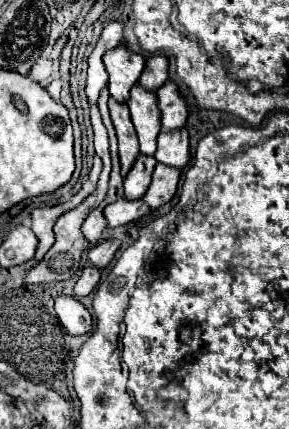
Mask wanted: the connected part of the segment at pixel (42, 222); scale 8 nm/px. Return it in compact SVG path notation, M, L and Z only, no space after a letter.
M92 168L90 180L84 182L82 190L80 190L72 200L68 200L68 202L64 202L64 204L58 204L58 206L36 208L36 210L32 212L32 230L34 230L34 234L36 234L38 240L40 240L38 250L36 250L36 260L42 260L44 254L52 248L52 244L54 244L54 230L52 230L52 228L54 228L56 220L58 220L64 212L76 208L86 196L90 196L90 194L94 192L96 182L98 182L98 176L100 176L100 168Z

